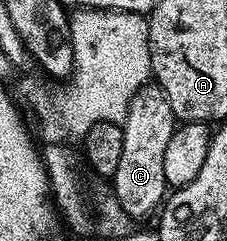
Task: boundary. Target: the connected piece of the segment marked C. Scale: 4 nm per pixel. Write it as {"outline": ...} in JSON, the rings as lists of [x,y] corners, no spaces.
{"outline":[[[158,85],[142,87],[129,105],[127,120],[123,128],[123,148],[121,162],[117,164],[117,173],[113,176],[115,191],[113,198],[132,220],[143,219],[151,210],[164,202],[169,188],[165,181],[165,149],[169,146],[169,137],[173,137],[177,120],[165,93]]]}

